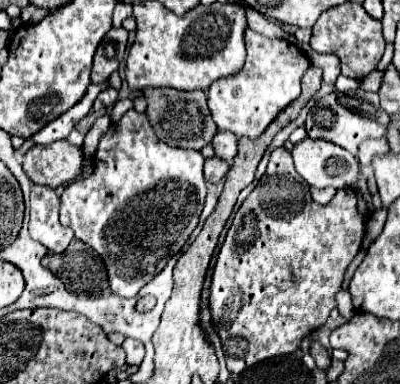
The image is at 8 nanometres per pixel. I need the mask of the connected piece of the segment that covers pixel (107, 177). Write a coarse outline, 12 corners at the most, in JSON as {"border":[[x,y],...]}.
{"border":[[131,108],[61,224],[137,296],[185,246],[207,194],[199,150]]}

